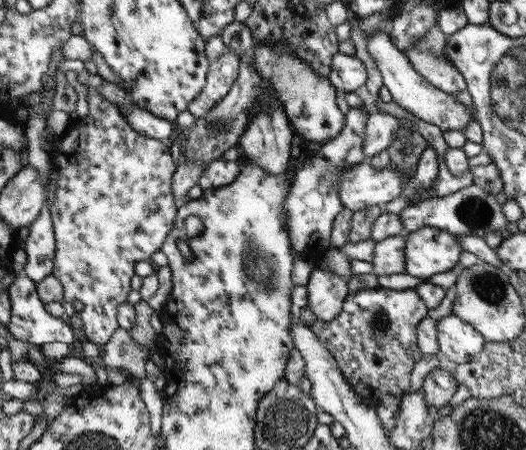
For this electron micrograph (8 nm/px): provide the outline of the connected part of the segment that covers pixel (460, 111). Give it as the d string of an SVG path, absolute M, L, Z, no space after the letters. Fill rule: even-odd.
M389 30L386 32L373 31L367 38L367 52L375 60L379 72L383 76L384 85L391 94L392 101L411 112L411 114L415 114L417 118L437 125L442 131L459 130L465 132L467 123L473 118L469 109L464 104L459 103L452 94L439 90L439 88L427 82L413 68L406 54L395 47L395 43L389 35Z

